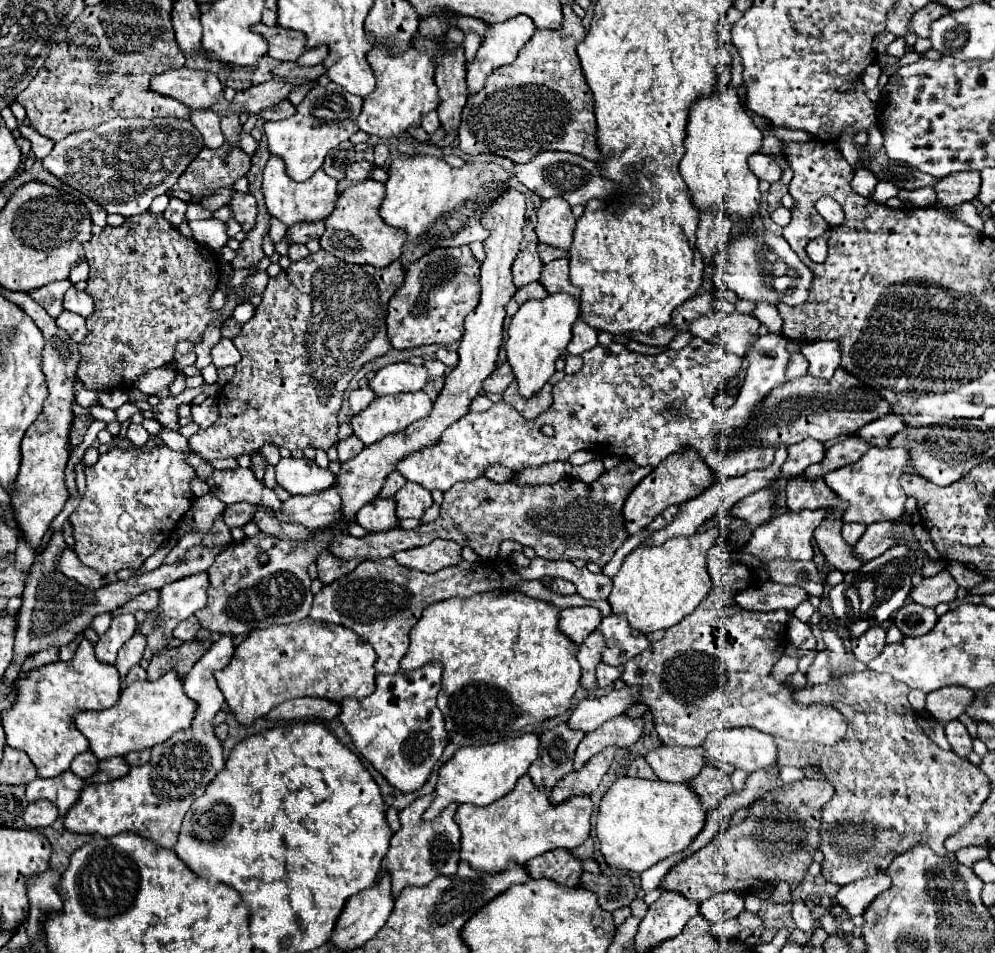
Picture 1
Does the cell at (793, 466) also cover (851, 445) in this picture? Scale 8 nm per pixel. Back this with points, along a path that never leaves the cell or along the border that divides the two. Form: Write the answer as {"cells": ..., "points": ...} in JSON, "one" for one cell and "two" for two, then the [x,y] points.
{"cells":"two","points":[[804,474],[804,472],[807,470],[807,467],[810,467],[815,463],[820,463],[821,461],[823,461],[827,445]]}

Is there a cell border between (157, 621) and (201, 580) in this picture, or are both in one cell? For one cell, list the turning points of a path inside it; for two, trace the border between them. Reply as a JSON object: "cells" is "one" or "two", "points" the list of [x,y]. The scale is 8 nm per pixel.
{"cells":"one","points":[[166,609]]}

